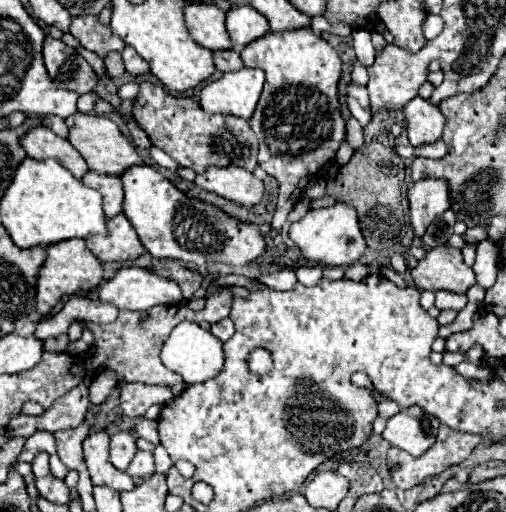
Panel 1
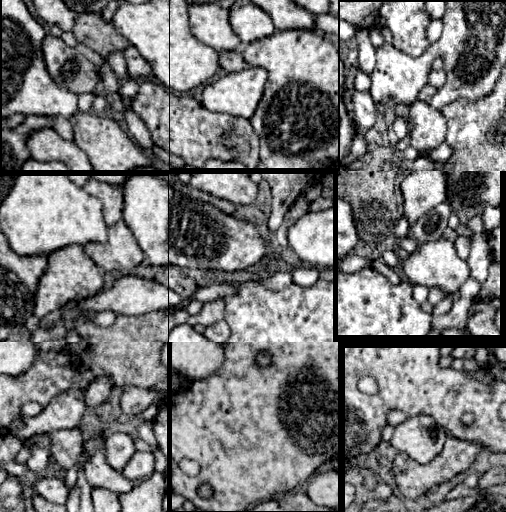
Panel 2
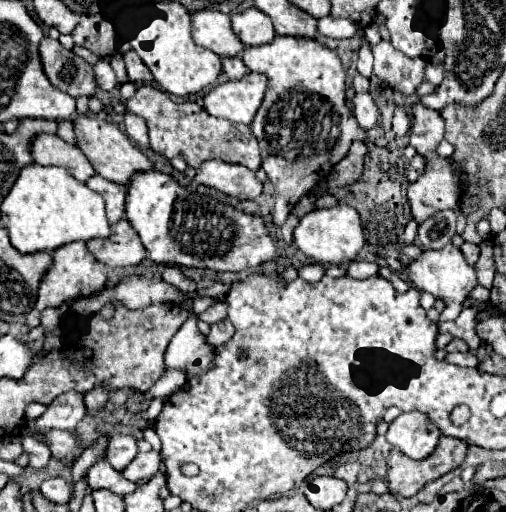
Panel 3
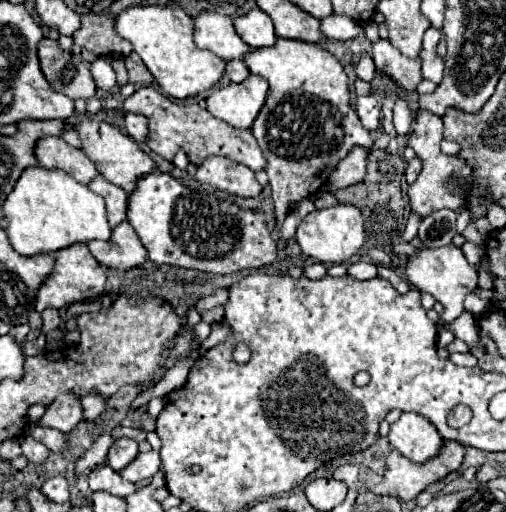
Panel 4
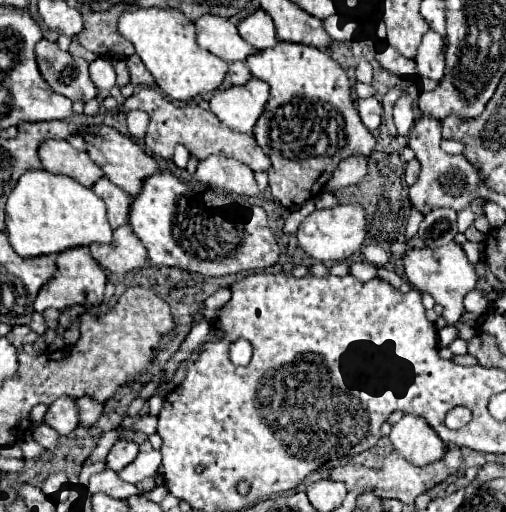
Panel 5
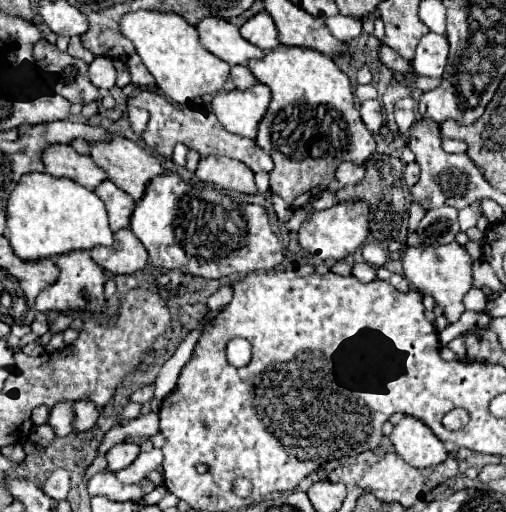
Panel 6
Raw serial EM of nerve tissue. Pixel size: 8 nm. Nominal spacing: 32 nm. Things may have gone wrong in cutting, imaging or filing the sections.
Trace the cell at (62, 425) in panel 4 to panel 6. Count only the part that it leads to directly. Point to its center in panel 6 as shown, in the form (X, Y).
(62, 416)

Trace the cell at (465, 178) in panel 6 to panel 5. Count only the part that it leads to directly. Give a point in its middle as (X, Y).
(447, 181)

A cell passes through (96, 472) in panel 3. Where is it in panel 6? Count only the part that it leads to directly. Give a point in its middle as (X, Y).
(108, 486)

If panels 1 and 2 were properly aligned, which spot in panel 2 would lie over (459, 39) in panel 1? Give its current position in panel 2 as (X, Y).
(461, 41)

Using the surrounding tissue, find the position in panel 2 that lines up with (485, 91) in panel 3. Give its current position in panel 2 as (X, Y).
(487, 93)

